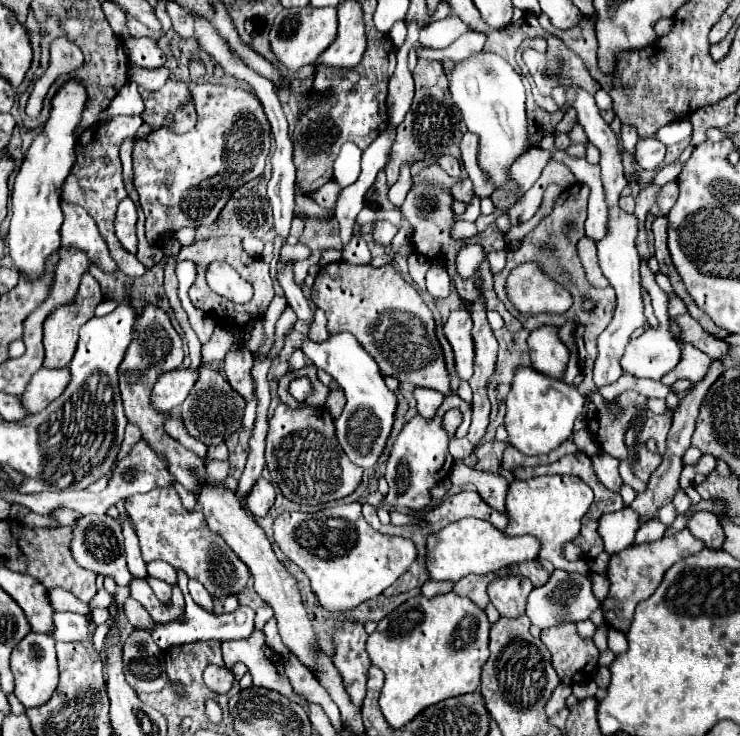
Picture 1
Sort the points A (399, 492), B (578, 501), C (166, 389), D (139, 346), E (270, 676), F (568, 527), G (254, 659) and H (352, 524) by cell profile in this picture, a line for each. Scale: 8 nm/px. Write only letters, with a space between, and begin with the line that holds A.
A
B F
C
D
E G
H

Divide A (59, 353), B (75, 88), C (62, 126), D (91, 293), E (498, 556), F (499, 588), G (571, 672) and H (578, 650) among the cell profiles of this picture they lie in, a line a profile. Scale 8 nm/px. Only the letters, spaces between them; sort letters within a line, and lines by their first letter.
A D
B C
E
F
G H

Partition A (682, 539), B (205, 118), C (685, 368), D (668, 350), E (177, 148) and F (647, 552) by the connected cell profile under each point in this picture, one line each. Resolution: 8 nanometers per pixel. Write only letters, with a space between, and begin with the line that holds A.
A F
B E
C
D

